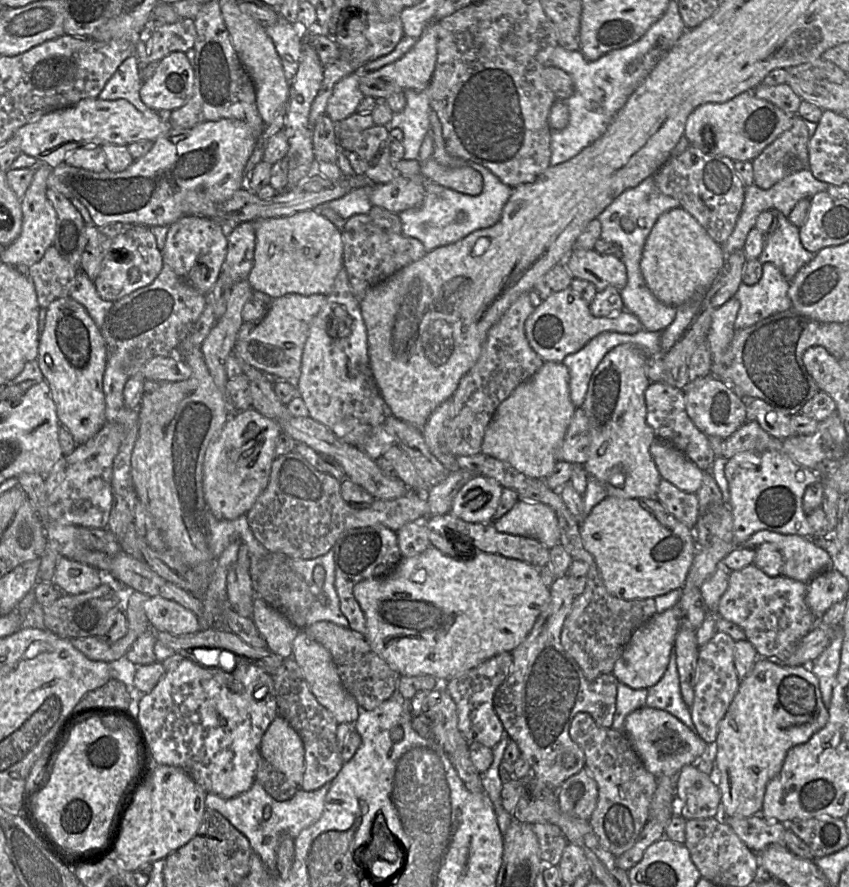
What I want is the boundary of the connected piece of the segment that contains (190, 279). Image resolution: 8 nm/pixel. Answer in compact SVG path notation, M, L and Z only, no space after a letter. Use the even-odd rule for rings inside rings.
M202 216L182 217L169 226L161 251L163 265L168 265L200 293L209 295L219 278L227 254L227 234L228 228L216 220Z

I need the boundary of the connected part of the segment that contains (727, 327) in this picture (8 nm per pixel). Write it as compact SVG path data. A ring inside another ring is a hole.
M732 297L714 311L706 336L712 361L719 361L729 347L736 331L735 321L739 309L739 300Z

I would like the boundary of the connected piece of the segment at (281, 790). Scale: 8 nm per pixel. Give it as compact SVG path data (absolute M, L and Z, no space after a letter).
M262 757L257 766L255 781L259 782L272 798L280 802L290 800L299 788Z

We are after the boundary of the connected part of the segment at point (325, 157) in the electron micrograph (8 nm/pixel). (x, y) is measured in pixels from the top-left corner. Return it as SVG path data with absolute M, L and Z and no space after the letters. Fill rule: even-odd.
M325 113L313 129L313 150L317 162L337 162L339 145L336 136L336 123Z

